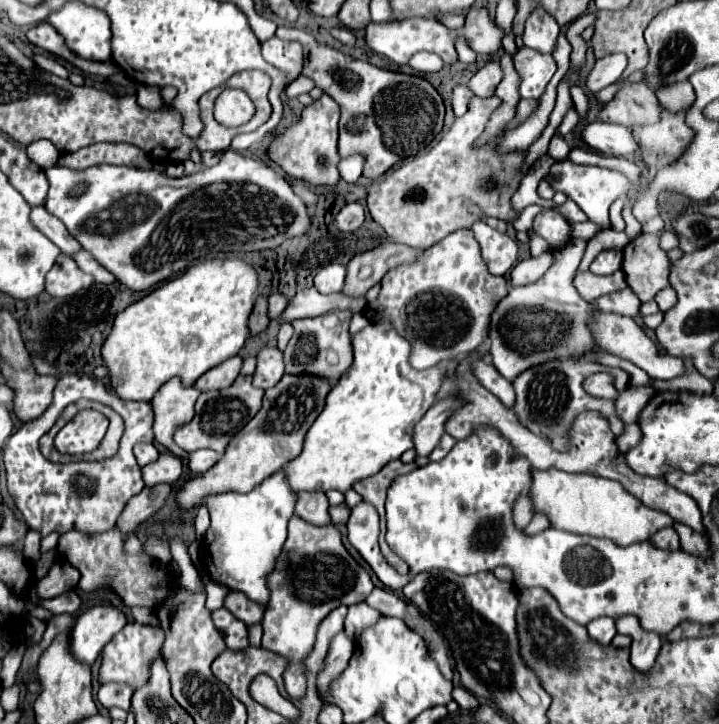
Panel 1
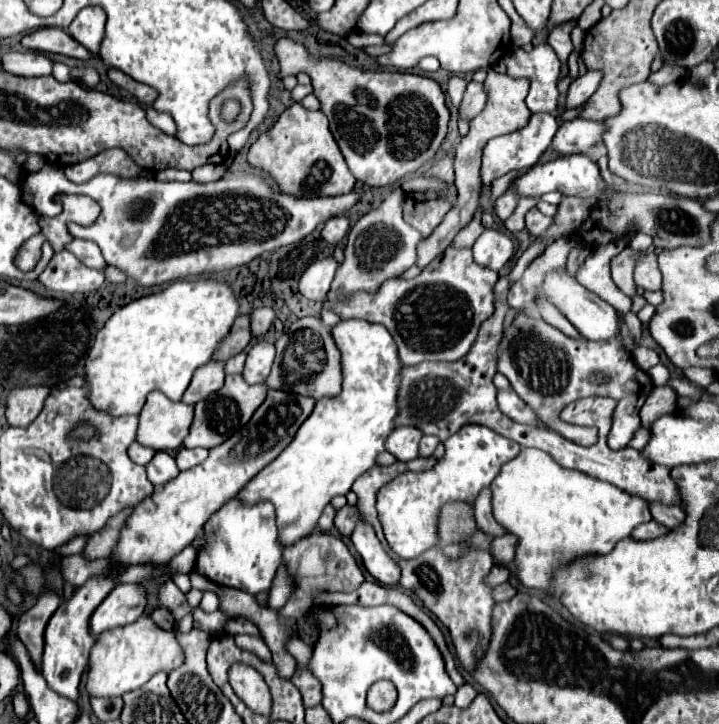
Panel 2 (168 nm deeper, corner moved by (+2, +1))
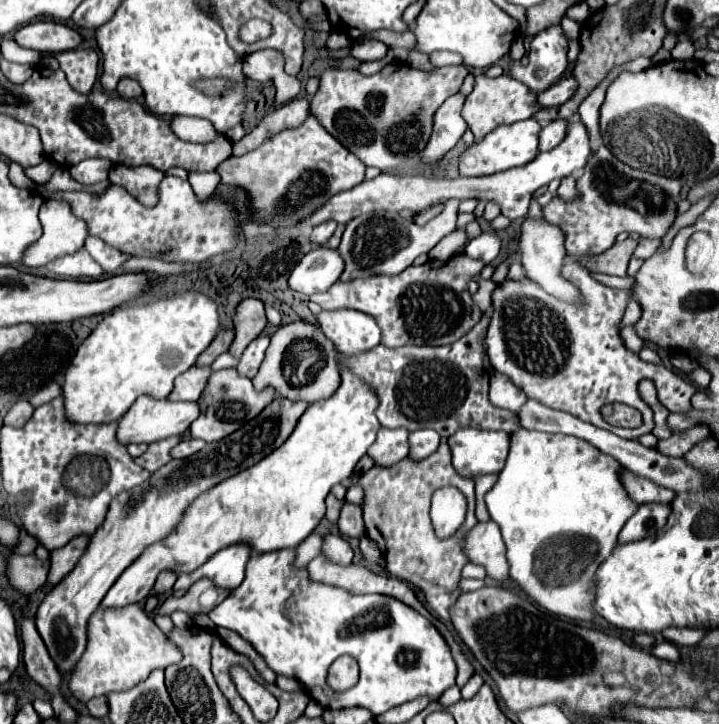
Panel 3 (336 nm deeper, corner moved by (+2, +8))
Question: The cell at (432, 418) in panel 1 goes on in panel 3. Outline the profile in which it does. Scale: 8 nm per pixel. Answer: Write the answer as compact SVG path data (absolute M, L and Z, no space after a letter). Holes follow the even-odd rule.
M382 427L374 445L368 449L368 455L374 465L396 465L396 461L408 455L408 431Z

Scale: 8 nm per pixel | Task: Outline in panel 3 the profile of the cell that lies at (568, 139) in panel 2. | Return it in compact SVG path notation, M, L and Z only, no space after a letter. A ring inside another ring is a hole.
M562 119L544 125L544 127L540 129L540 151L550 151L550 149L554 149L554 147L564 139L566 127L568 127L568 121L562 121Z

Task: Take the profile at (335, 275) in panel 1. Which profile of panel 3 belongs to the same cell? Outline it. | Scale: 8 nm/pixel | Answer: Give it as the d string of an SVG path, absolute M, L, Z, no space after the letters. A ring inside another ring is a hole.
M318 247L302 257L290 275L290 287L304 295L328 291L344 271L344 259L338 249Z

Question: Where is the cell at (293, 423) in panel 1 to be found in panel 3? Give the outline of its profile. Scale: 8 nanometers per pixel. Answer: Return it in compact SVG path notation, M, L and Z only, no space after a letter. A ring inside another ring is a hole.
M276 395L276 399L256 419L240 427L236 433L224 437L222 441L208 443L202 451L188 459L168 461L140 487L132 487L112 501L104 523L92 533L88 547L76 567L44 597L36 611L36 627L60 673L70 673L82 657L86 647L88 619L98 609L110 585L114 585L122 571L134 559L138 559L148 545L162 541L178 525L186 505L190 505L202 491L208 491L222 479L252 467L278 449L292 435L306 407L308 403L304 401L288 401Z

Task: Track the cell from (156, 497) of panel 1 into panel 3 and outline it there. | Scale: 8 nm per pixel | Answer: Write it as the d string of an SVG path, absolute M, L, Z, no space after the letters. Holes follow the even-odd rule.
M80 535L80 537L76 537L76 539L72 539L68 545L60 547L60 549L54 549L54 551L50 553L50 559L52 559L50 573L48 573L48 583L50 583L50 585L60 583L60 581L72 571L72 567L78 563L80 555L84 553L84 549L86 549L86 545L88 545L88 539L90 539L90 537Z

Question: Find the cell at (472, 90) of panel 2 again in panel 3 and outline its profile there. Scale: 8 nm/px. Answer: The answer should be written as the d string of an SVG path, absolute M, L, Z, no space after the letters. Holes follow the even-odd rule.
M460 93L452 95L442 103L442 107L434 115L432 137L424 147L424 151L420 153L418 161L428 165L438 163L462 139L464 131L468 129L466 121L460 115L462 105L464 105L464 97Z

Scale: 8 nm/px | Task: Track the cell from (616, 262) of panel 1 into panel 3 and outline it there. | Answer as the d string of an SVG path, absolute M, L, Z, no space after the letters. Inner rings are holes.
M566 261L560 273L580 289L580 305L564 303L540 289L536 281L524 277L520 281L506 279L492 293L492 321L486 335L486 351L492 367L504 373L528 399L540 401L546 407L566 411L582 421L588 421L600 429L608 429L622 439L638 439L654 429L652 409L638 399L638 381L652 379L660 402L671 413L692 411L690 399L696 387L678 377L664 365L652 365L640 361L640 357L628 351L620 339L618 323L624 315L630 299L628 291L606 287L590 277L590 273L576 261ZM604 403L626 403L642 411L644 423L638 429L612 427L600 415Z

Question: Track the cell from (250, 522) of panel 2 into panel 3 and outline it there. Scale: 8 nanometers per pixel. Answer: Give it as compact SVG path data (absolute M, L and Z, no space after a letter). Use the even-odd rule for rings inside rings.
M232 545L222 551L218 551L214 557L210 557L202 567L188 575L178 575L174 583L174 591L178 589L190 589L192 583L198 579L210 579L216 587L222 589L236 589L244 579L244 567L250 559L250 547L246 545Z

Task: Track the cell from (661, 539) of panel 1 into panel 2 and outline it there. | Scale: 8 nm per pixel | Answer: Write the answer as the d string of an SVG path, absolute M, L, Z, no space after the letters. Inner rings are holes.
M650 520L646 524L640 524L632 530L632 538L634 540L652 540L658 536L664 536L668 530L662 524L656 524L656 520Z

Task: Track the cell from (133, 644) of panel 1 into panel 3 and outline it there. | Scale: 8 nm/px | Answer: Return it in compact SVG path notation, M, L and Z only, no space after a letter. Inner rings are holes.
M134 603L122 609L98 607L88 623L88 645L82 653L76 669L72 669L68 679L70 693L86 703L92 697L100 697L112 691L126 691L144 681L154 669L166 669L178 663L182 653L172 645L166 635L156 627L156 623L144 613L144 609Z

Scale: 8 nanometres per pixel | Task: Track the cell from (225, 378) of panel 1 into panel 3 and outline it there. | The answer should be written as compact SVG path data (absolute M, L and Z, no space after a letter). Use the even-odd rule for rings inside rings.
M192 367L188 373L182 373L174 381L174 389L168 395L168 401L198 401L208 377L212 375L212 369L202 369L202 367Z

